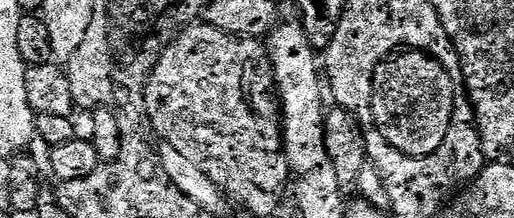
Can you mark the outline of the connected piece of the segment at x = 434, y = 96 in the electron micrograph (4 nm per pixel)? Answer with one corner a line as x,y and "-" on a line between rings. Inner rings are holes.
408,49
393,56
389,62
392,71
388,77
386,97
380,103
377,119
382,123
384,133
390,139
390,146
402,150
403,154
420,156
436,153
444,147
450,136
448,115
450,115
450,96
456,93
456,85
448,85
452,78
436,60
420,49

